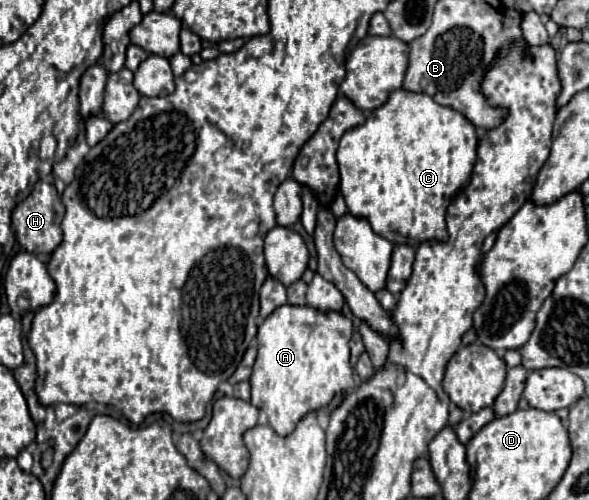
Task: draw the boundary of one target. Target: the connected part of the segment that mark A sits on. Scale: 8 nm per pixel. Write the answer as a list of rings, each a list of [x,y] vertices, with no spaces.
[[[282,304],[258,326],[258,356],[250,376],[250,402],[268,414],[268,424],[278,434],[290,434],[302,414],[326,406],[336,392],[354,388],[348,348],[350,336],[350,318],[342,312],[322,312],[308,304]]]

